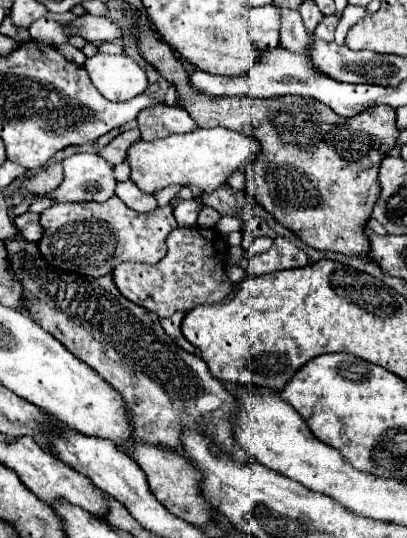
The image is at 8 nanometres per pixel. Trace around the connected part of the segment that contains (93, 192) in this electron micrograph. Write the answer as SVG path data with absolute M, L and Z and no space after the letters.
M75 153L63 159L63 183L45 195L29 195L29 203L37 199L51 199L55 203L81 203L81 201L107 201L113 197L115 179L113 167L99 159L97 153Z

